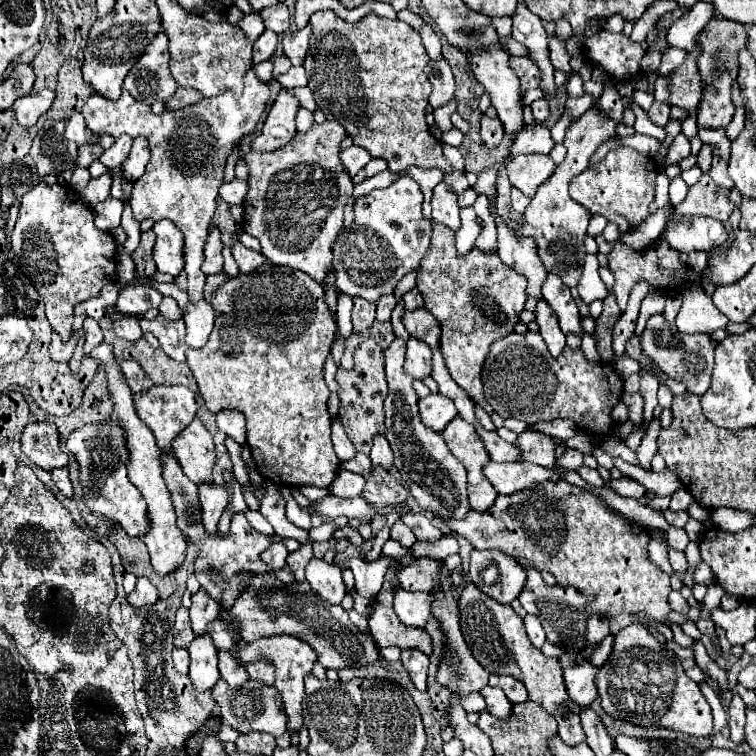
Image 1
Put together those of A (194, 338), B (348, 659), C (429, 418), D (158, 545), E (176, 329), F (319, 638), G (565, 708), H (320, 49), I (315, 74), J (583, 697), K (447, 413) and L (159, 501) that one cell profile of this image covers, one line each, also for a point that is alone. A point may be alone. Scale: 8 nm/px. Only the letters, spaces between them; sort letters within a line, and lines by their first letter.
A
B F
C K
D L
E
G
H I
J

